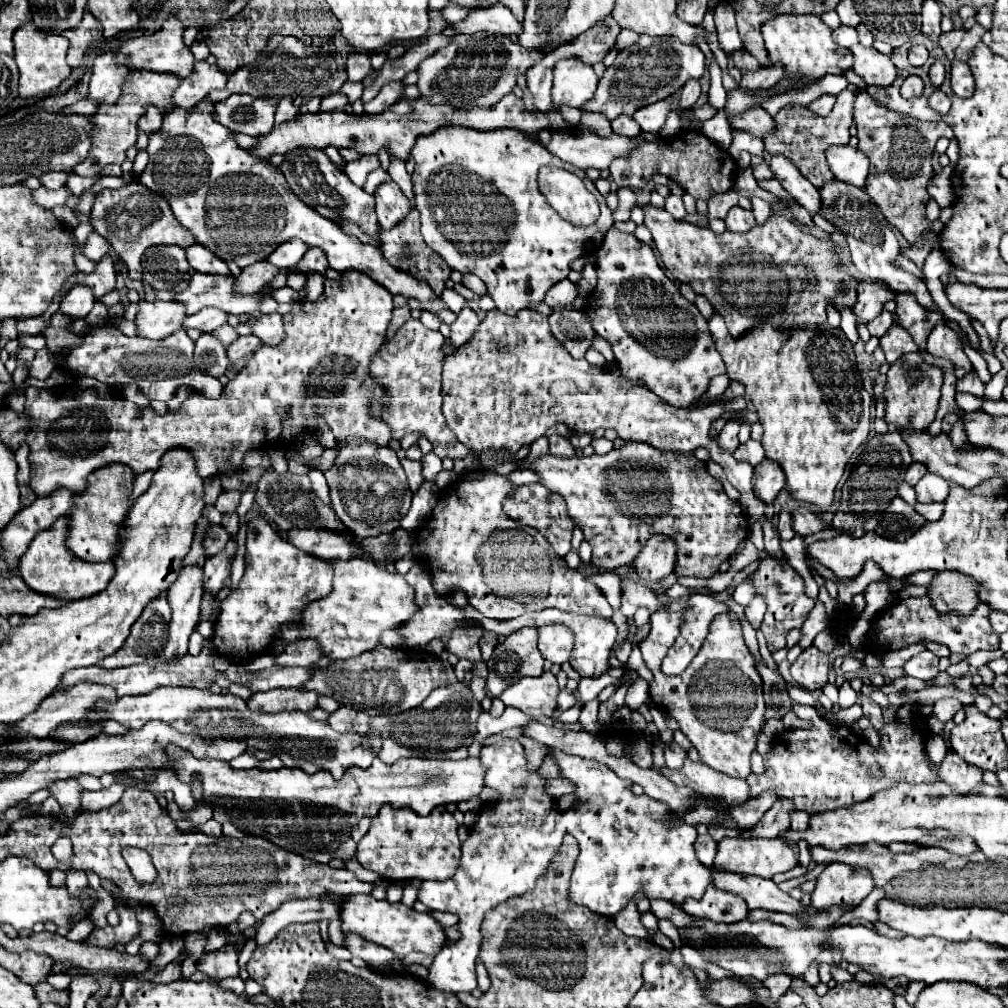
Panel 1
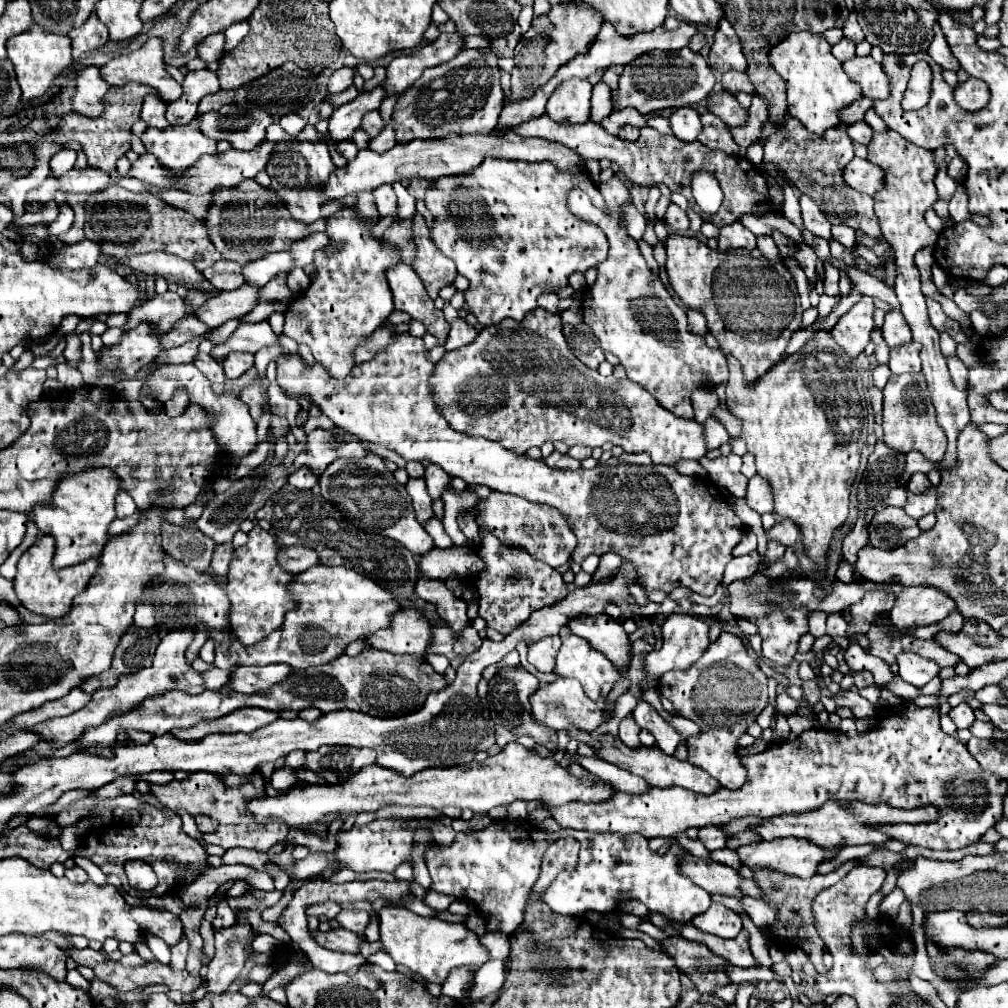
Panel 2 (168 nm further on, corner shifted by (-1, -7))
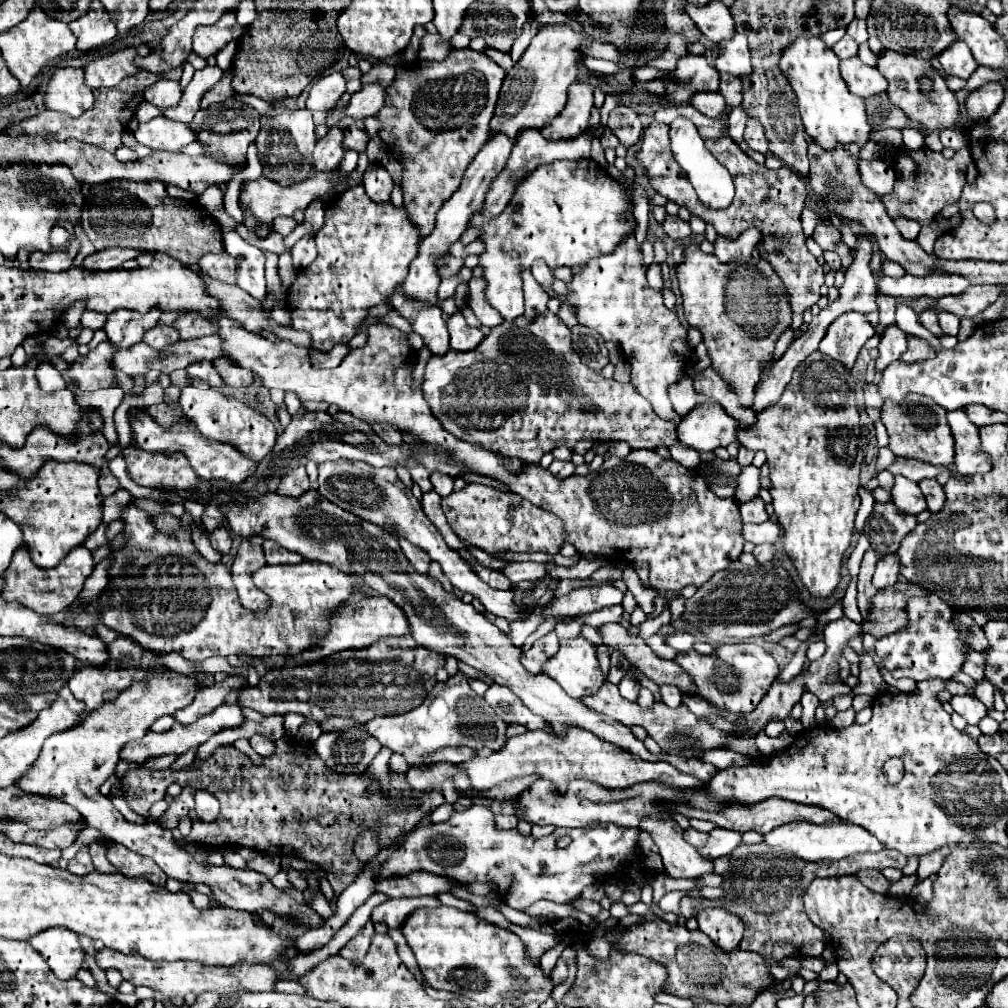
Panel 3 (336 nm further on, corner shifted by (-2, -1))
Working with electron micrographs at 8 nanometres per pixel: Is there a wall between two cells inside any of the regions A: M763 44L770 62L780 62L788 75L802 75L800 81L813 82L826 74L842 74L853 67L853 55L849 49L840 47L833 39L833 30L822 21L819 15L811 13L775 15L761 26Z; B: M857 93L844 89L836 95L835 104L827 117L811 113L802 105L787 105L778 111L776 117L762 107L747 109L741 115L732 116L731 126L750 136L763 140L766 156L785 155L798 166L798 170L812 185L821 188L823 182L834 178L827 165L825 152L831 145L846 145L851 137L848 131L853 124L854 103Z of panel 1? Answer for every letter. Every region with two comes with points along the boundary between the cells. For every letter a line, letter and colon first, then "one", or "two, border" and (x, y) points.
A: one
B: two, border (774, 117), (776, 130), (767, 135), (763, 140)

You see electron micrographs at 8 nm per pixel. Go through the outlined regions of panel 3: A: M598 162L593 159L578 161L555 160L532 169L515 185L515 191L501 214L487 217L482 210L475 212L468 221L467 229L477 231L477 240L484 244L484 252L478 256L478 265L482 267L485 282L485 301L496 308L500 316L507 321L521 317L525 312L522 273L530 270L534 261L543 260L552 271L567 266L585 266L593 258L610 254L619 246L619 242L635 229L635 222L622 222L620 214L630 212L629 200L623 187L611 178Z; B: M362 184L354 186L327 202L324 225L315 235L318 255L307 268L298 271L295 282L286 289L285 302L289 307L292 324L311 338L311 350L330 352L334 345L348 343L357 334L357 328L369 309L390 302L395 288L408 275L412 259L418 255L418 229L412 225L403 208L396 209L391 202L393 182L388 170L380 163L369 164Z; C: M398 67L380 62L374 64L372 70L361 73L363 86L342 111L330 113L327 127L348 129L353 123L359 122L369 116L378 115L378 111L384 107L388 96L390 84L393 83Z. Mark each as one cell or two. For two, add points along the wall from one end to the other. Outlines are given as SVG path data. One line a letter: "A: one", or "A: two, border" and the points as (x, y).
A: one
B: two, border (363, 184), (365, 192), (372, 199), (380, 202), (390, 201)
C: two, border (363, 84), (378, 80), (389, 84)

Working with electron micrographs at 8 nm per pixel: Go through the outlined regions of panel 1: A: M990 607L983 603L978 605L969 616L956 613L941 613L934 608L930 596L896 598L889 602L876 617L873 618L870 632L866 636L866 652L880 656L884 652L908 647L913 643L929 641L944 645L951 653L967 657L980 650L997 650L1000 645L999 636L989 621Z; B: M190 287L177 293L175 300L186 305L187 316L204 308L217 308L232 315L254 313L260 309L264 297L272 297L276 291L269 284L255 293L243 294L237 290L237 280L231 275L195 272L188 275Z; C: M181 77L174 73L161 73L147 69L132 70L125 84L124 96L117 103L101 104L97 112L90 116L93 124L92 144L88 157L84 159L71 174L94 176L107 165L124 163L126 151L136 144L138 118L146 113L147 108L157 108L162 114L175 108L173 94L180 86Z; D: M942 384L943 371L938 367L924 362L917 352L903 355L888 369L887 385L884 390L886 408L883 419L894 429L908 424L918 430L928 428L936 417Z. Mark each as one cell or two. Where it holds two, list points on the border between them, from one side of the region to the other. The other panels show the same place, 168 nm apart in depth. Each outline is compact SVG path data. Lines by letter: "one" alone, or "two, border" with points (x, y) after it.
A: one
B: one
C: one
D: one

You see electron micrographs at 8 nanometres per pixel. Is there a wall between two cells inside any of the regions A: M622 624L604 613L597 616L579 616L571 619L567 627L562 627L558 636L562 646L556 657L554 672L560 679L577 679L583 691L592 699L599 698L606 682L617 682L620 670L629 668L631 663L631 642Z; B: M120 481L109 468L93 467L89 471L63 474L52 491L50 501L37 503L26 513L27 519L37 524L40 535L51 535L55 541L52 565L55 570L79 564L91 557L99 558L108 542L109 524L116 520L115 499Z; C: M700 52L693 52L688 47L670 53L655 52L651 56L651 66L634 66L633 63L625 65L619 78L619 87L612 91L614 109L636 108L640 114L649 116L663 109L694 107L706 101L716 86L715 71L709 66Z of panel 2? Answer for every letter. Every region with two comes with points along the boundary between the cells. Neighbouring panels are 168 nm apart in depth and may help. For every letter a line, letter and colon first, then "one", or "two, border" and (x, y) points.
A: two, border (567, 627), (585, 639), (596, 650), (600, 651), (618, 671)
B: one
C: one

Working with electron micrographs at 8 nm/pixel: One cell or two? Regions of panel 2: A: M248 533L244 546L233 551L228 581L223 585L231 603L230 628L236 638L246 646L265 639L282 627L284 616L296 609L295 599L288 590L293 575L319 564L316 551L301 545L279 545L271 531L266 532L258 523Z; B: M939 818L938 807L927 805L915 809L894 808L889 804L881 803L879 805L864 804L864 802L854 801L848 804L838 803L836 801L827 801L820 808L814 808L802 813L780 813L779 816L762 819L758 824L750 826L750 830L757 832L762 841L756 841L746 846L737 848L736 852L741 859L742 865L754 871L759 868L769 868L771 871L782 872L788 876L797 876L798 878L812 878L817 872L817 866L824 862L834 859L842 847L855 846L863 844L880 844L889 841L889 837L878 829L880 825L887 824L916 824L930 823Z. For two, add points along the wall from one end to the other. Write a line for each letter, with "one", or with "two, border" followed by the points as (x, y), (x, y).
A: two, border (279, 545), (275, 556), (276, 562), (284, 571), (292, 575)
B: two, border (762, 841), (797, 836), (822, 847), (842, 846)

